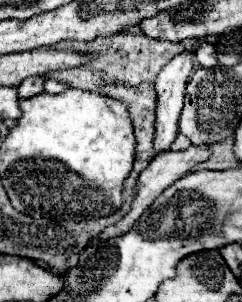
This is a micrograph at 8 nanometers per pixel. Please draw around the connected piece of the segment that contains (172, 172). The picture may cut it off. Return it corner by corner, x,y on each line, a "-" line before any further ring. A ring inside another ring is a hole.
192,144
190,148
178,150
178,152
174,152
174,150
164,150
164,152
160,152
160,154
152,160
152,164
148,164
148,168
140,174
140,178
138,178
138,192
136,192
136,198
134,198
134,204
132,204
130,212
128,212
118,224
106,228
106,232
100,234
100,240
108,240
108,238
112,238
112,236
120,236
120,234
128,232
128,228
132,228
132,224
134,224
134,222
140,218
140,214
156,200
156,196
160,196
160,192
164,192
164,188
168,188
170,184
174,184
176,180
180,180
182,176
186,176
192,166
196,166
196,164
208,160
208,158
210,158
210,148
208,148
208,144
200,144
200,146
194,146
194,144

